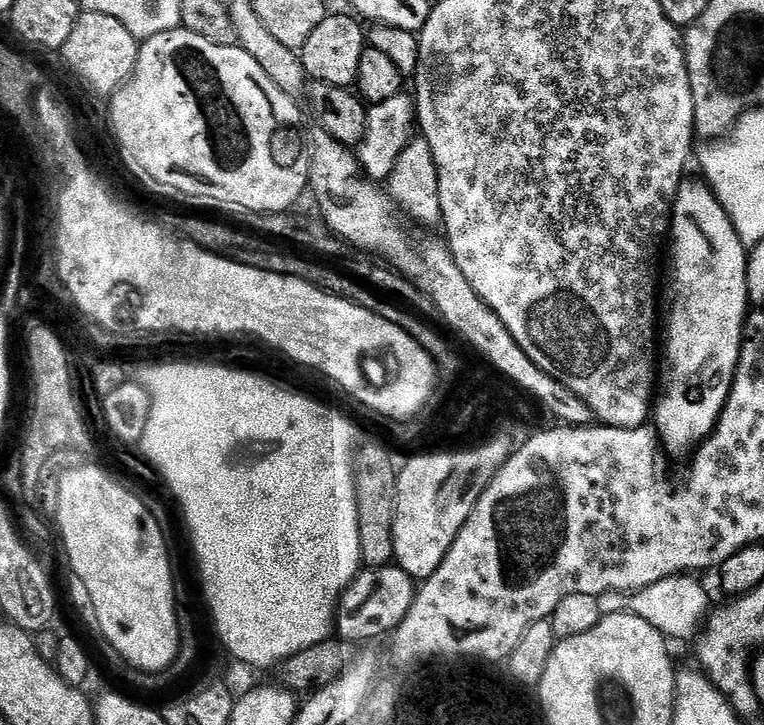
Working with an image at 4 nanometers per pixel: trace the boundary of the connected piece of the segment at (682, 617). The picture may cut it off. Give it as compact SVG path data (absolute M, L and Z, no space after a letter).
M691 573L668 576L660 582L652 583L643 590L630 595L621 592L607 592L597 600L599 612L605 615L621 615L629 612L646 622L650 622L660 635L667 639L686 640L695 643L703 633L710 618L710 596L703 584Z

